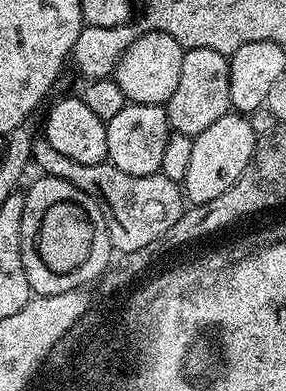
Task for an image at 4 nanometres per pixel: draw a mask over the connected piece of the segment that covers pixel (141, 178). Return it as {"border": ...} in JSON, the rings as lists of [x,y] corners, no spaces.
{"border":[[[45,139],[35,140],[35,166],[42,168],[41,172],[48,177],[59,177],[84,191],[98,204],[104,215],[104,223],[108,227],[111,246],[119,254],[128,251],[140,251],[140,247],[148,247],[152,239],[160,239],[176,219],[184,212],[184,193],[179,182],[168,179],[162,172],[152,175],[124,175],[112,164],[85,165],[60,155],[56,147],[52,147]]]}

